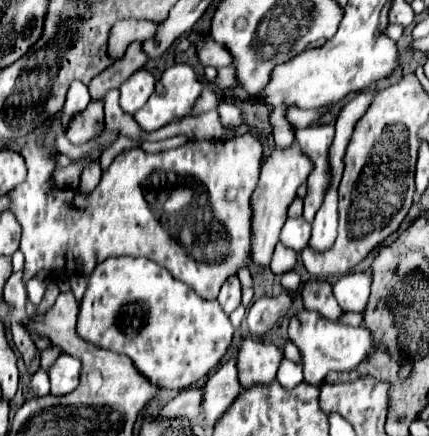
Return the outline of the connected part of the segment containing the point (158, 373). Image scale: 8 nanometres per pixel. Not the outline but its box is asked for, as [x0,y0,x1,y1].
[77,257,235,390]

